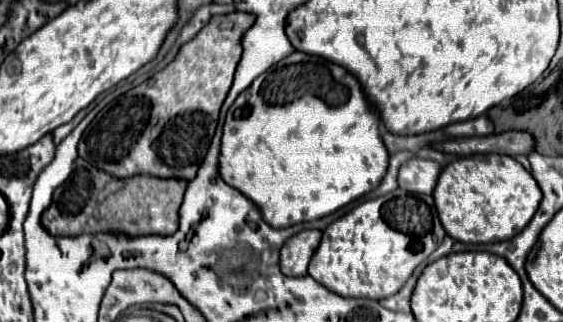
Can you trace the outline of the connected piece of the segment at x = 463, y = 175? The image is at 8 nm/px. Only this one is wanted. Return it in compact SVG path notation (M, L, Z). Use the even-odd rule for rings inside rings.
M508 155L458 157L440 173L434 189L436 211L446 233L462 243L496 243L512 239L530 223L542 199L534 177Z

